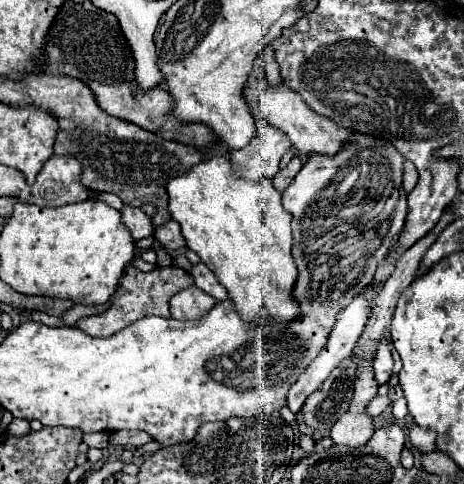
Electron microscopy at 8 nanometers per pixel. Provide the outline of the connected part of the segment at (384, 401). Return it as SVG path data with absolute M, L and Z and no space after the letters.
M378 395L378 397L374 397L372 403L366 407L366 413L368 413L370 417L378 417L382 411L388 409L390 403L392 403L392 401L390 401L388 397L380 397L380 395Z

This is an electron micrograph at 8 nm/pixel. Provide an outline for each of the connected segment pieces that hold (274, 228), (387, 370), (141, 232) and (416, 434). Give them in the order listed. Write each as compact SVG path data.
M208 157L198 165L192 165L186 173L168 181L170 215L180 223L186 245L198 253L198 257L216 273L218 281L228 289L236 311L254 323L264 325L264 319L290 321L300 315L298 301L292 297L296 279L296 263L290 255L292 249L292 215L282 207L282 195L274 187L274 179L250 181L242 179L242 167L234 165L228 157Z
M378 349L372 365L374 365L374 377L376 377L378 385L388 383L390 375L392 375L392 355L390 355L390 351L388 349Z
M126 205L126 207L122 209L122 223L130 229L130 233L132 233L132 237L134 237L136 241L152 235L152 231L154 231L154 225L152 225L150 215L146 215L140 207L130 207L130 205Z
M412 425L410 427L410 441L422 453L436 451L436 435L434 435L434 431L424 431L422 427Z

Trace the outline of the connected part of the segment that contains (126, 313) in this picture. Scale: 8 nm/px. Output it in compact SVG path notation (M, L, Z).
M128 265L124 271L124 283L118 285L118 289L114 291L114 295L108 301L108 309L90 317L82 317L76 327L80 327L82 331L86 331L92 337L108 337L118 333L120 329L124 329L126 325L134 323L136 319L142 319L146 315L162 315L162 317L170 317L168 311L168 301L172 299L172 295L176 295L176 291L182 291L186 287L194 285L194 281L190 279L190 275L180 269L180 267L158 267L150 273L144 273L140 269L136 269L134 265Z

